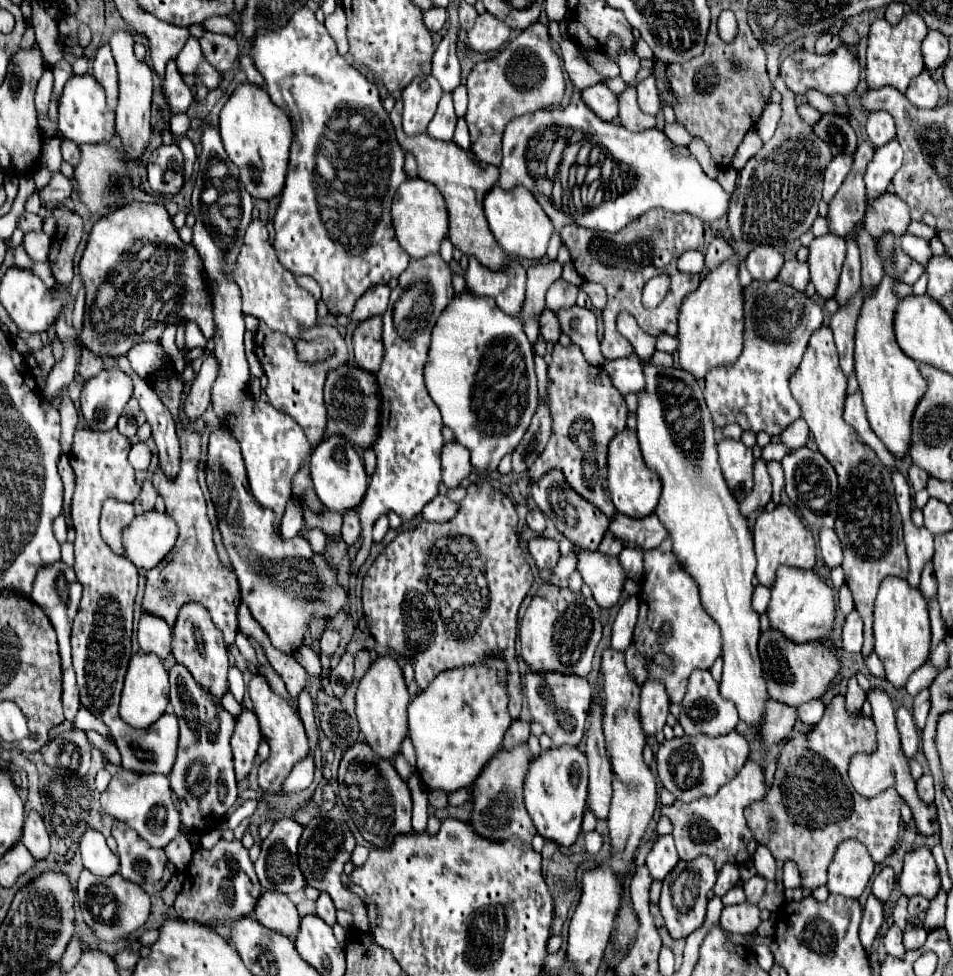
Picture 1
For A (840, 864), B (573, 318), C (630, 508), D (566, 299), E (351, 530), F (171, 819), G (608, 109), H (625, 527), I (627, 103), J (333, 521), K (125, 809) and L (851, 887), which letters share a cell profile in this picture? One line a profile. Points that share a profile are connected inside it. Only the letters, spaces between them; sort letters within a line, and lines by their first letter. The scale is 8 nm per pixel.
A L
B
C
D
E
F K
G
H
I
J

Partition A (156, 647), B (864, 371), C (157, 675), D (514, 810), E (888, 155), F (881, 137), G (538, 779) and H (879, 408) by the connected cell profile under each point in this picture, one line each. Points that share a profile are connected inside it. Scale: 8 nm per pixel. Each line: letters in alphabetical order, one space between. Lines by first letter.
A
B H
C
D
E
F
G

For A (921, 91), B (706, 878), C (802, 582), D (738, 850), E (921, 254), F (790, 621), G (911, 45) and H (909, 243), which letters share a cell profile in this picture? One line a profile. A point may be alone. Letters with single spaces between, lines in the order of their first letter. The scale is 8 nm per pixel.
A
B
C F
D
E H
G

